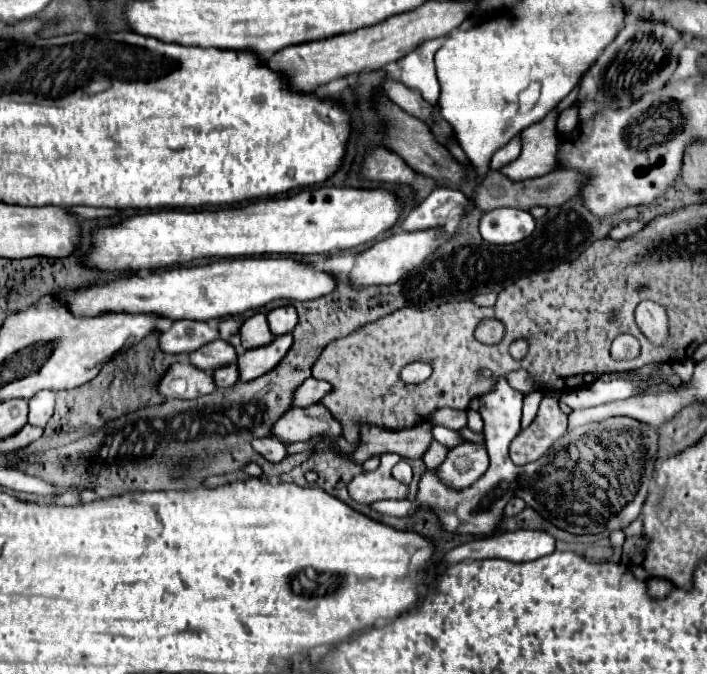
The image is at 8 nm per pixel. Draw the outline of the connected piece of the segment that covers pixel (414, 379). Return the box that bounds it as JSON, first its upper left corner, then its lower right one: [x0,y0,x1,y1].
[400,362,432,384]

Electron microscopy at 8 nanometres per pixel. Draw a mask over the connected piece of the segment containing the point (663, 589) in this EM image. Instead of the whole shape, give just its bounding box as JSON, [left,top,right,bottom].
[646,577,674,599]

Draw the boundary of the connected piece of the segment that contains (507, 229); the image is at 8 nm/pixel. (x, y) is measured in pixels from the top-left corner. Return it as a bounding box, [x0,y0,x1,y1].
[480,209,534,245]

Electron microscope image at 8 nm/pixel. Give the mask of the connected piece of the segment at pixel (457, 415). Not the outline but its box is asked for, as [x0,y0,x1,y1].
[430,409,468,429]

